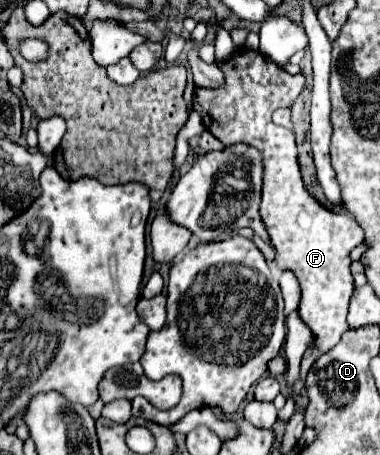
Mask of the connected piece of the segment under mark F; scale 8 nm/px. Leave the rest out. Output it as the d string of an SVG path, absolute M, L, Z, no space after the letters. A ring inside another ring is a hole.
M239 49L227 63L219 65L225 71L225 85L219 89L201 89L195 87L193 91L193 109L201 115L203 125L225 145L233 143L247 143L263 151L263 201L261 201L261 219L269 231L269 237L275 247L275 265L279 271L293 271L295 277L301 283L301 303L299 303L299 317L307 323L315 337L315 345L319 345L321 353L329 351L333 345L339 343L341 335L349 329L345 317L347 317L347 307L349 307L349 297L353 293L353 277L349 271L351 259L349 253L363 243L363 231L357 225L357 221L351 215L337 215L321 207L303 187L299 165L297 165L297 147L295 147L295 135L289 129L283 129L271 121L271 113L279 107L291 107L297 95L301 93L305 85L305 77L299 75L289 75L285 73L279 65L275 65L271 59L267 59L261 53L253 53L247 49Z

